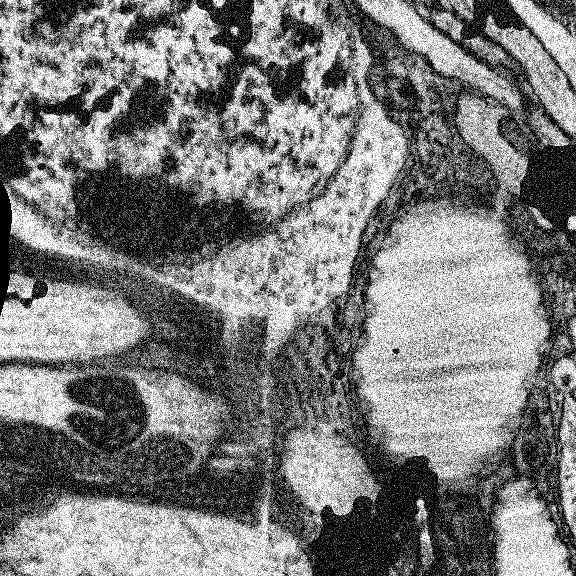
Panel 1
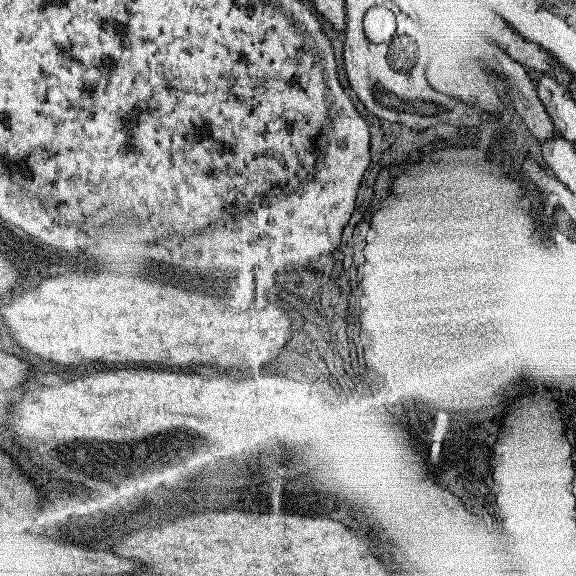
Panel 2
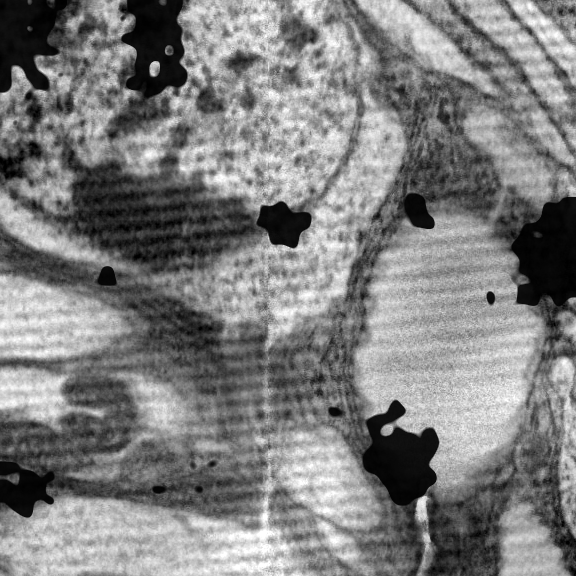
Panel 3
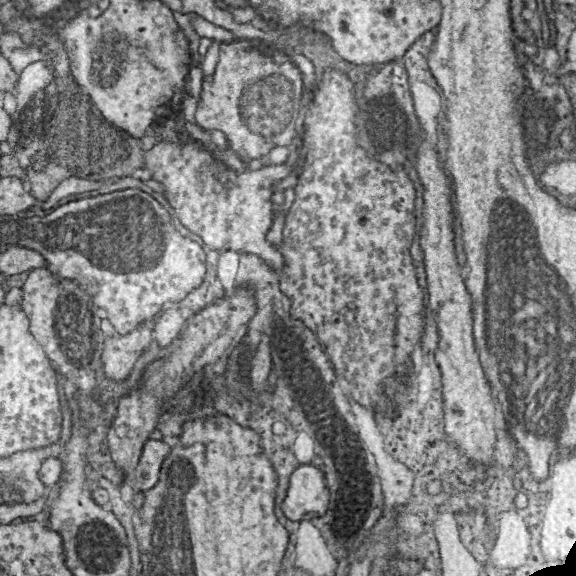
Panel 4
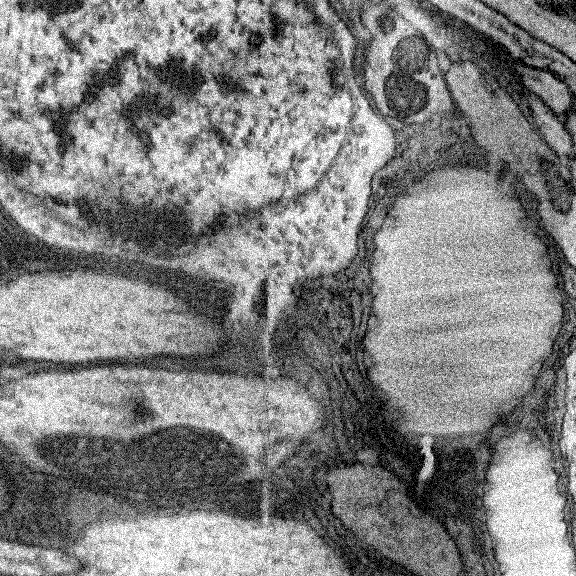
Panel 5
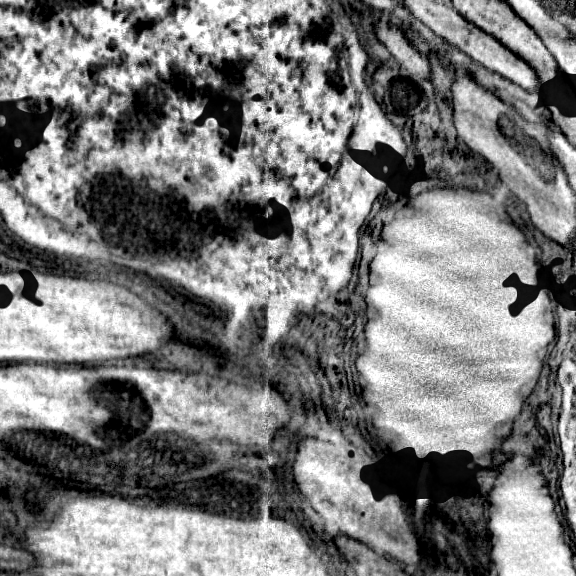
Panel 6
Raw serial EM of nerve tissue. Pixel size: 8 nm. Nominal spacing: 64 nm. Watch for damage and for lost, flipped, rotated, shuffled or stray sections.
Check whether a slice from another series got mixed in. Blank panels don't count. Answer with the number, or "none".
4

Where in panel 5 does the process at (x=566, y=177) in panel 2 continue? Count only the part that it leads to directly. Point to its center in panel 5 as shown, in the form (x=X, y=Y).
(x=555, y=133)

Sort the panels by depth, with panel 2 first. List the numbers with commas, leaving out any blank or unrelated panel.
2, 5, 6, 1, 3

